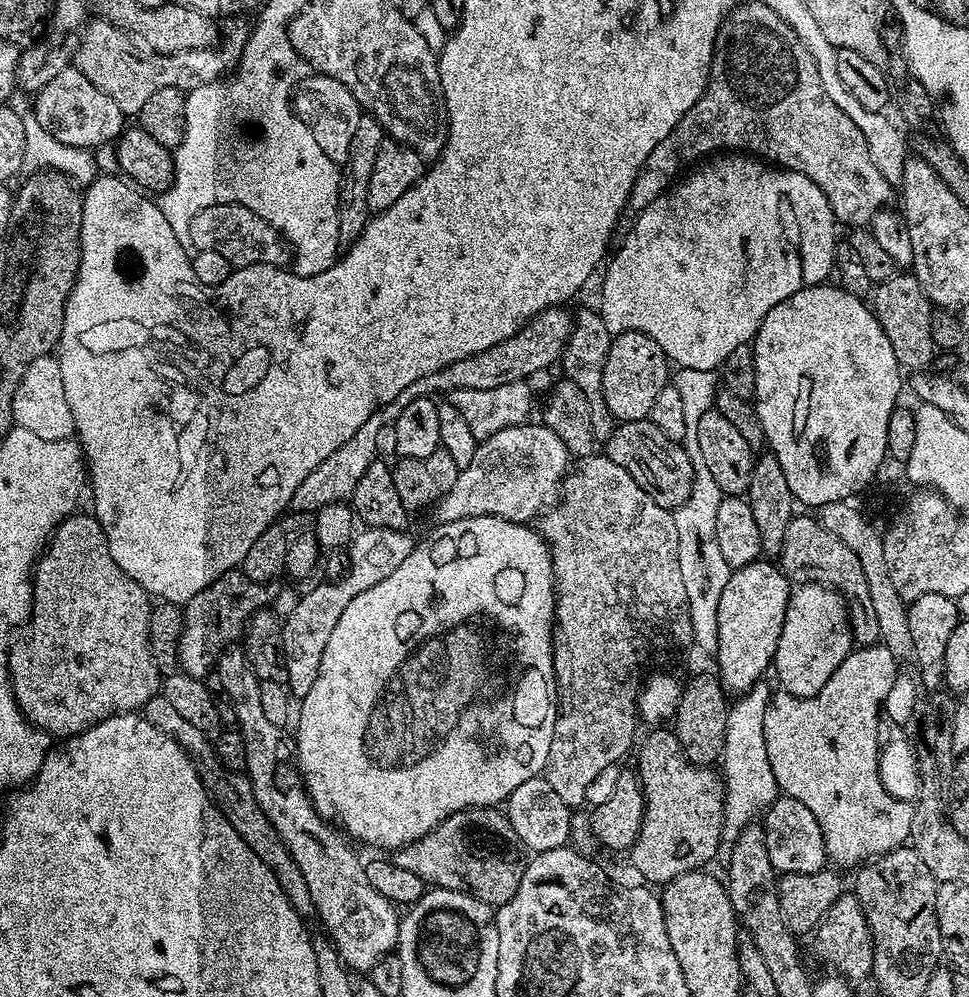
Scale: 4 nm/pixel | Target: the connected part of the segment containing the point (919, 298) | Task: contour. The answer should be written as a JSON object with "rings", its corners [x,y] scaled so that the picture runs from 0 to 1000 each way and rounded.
{"rings":[[[922,275],[915,281],[907,282],[899,294],[898,308],[906,319],[906,327],[910,327],[914,339],[918,339],[918,348],[923,351],[923,359],[927,359],[930,370],[937,372],[938,369],[938,374],[941,375],[961,370],[962,356],[967,356],[968,353],[966,345],[960,339],[964,309],[945,278],[940,275]]]}

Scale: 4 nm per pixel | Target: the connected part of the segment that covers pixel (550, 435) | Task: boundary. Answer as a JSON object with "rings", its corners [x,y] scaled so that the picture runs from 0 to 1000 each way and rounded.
{"rings":[[[542,423],[522,431],[514,431],[514,435],[492,444],[485,467],[472,472],[470,487],[449,507],[454,526],[490,518],[513,518],[531,526],[545,526],[552,523],[567,508],[575,505],[580,480],[588,467],[588,454],[576,435],[572,435],[572,431],[568,431],[559,423],[549,424]]]}

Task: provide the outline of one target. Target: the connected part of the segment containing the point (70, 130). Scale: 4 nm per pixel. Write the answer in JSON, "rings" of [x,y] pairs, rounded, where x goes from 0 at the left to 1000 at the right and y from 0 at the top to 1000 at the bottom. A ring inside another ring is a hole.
{"rings":[[[76,66],[63,67],[52,82],[36,93],[35,100],[35,115],[43,130],[54,134],[60,142],[68,142],[68,146],[99,150],[102,144],[115,145],[130,127],[128,112]]]}

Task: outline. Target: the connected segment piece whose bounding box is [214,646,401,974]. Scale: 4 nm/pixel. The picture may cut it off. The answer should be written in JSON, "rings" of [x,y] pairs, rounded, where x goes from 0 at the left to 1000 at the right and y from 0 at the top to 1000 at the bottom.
{"rings":[[[251,649],[232,650],[223,664],[221,678],[227,681],[239,705],[239,714],[244,717],[243,729],[252,742],[252,774],[262,788],[266,808],[270,808],[275,820],[279,820],[283,832],[287,832],[291,845],[312,873],[325,918],[330,918],[334,926],[333,934],[364,976],[383,976],[384,970],[412,948],[414,920],[409,919],[410,908],[394,901],[394,897],[382,889],[378,882],[377,864],[367,860],[364,844],[350,829],[342,830],[326,815],[329,814],[327,807],[312,789],[303,770],[301,775],[296,762],[300,763],[303,758],[302,743],[292,729],[273,719],[267,696],[269,681],[256,666],[256,657]]]}

